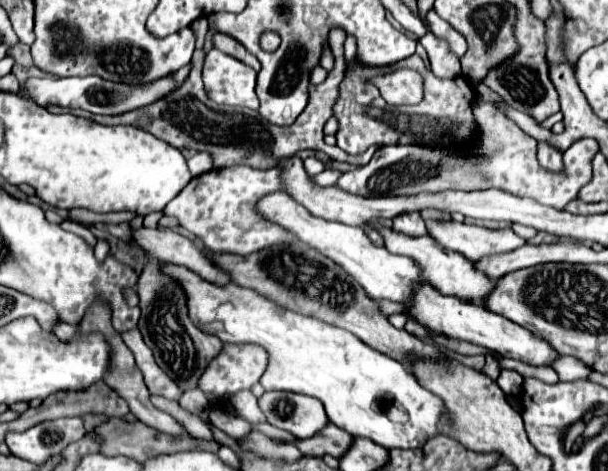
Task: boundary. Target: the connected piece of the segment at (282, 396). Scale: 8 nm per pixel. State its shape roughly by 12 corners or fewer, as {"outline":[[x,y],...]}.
{"outline":[[295,392],[259,398],[269,424],[297,438],[329,418],[317,398]]}

